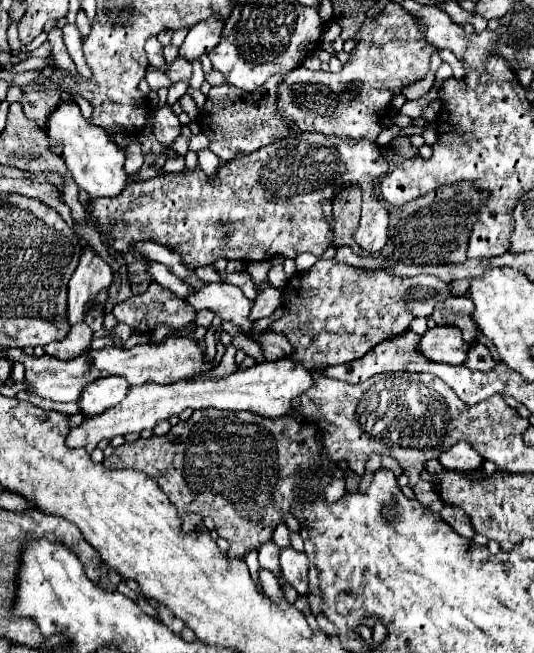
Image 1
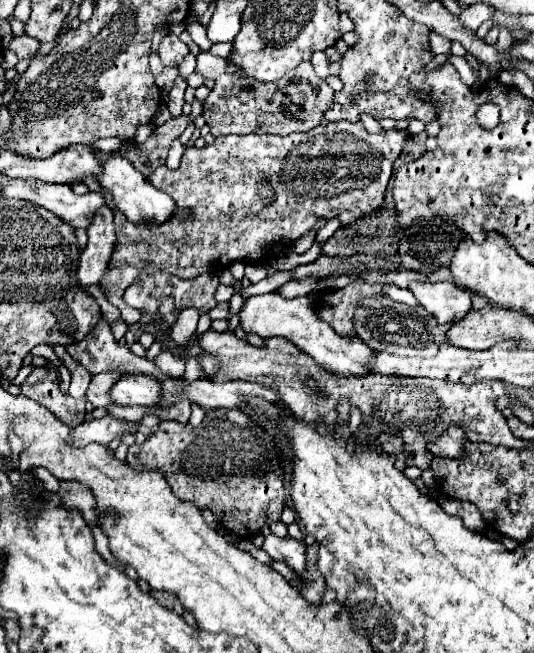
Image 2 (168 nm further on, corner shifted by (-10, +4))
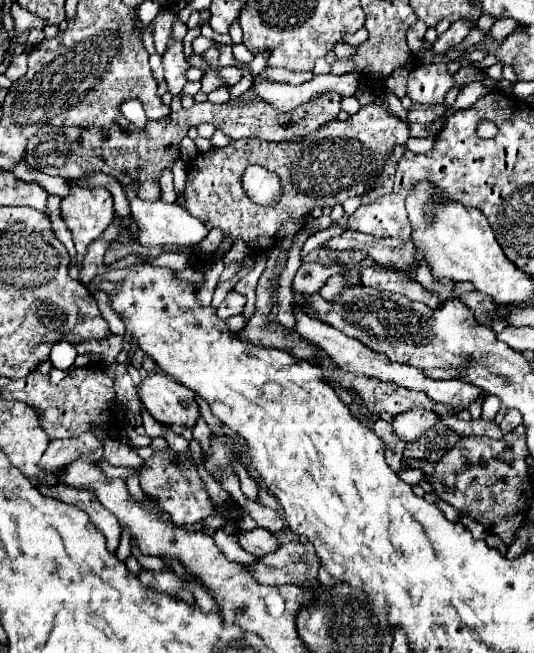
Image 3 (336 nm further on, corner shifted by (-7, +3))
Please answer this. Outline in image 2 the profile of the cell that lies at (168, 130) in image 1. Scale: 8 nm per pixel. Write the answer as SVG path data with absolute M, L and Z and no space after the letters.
M176 78L176 84L174 84L174 88L170 90L170 94L168 94L168 110L170 110L170 114L172 114L172 118L178 118L178 116L182 116L182 106L184 106L184 90L186 90L186 80L184 78Z

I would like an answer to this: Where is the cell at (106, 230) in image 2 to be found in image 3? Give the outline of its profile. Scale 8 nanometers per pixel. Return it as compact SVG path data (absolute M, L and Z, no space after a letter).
M69 183L69 195L61 199L61 219L73 235L77 263L87 255L87 245L97 239L115 217L113 197L103 187L81 187Z

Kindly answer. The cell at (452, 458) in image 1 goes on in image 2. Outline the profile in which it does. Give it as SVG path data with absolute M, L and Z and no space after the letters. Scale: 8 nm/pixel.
M448 428L436 442L430 444L430 452L434 456L444 456L444 458L458 458L464 456L464 444L466 444L466 434L460 428Z

